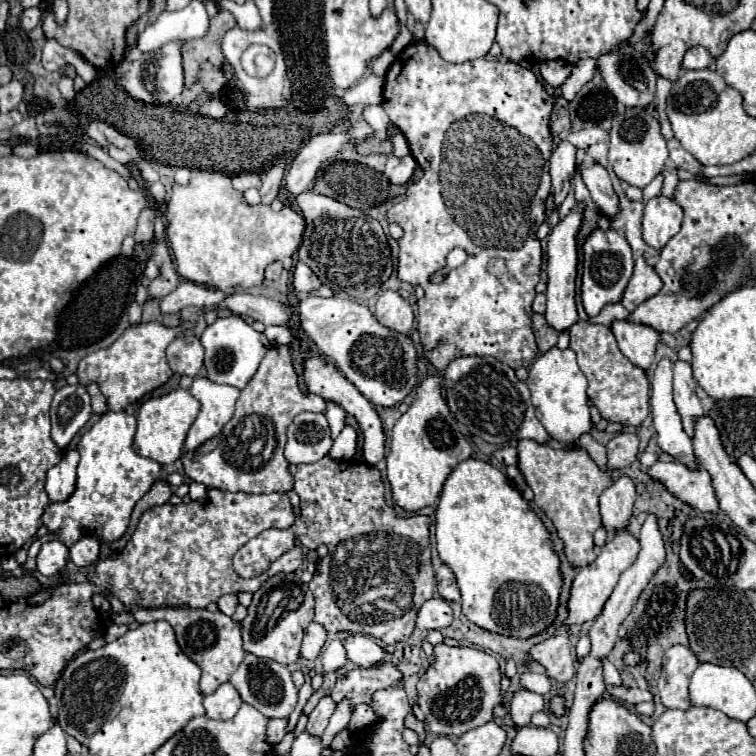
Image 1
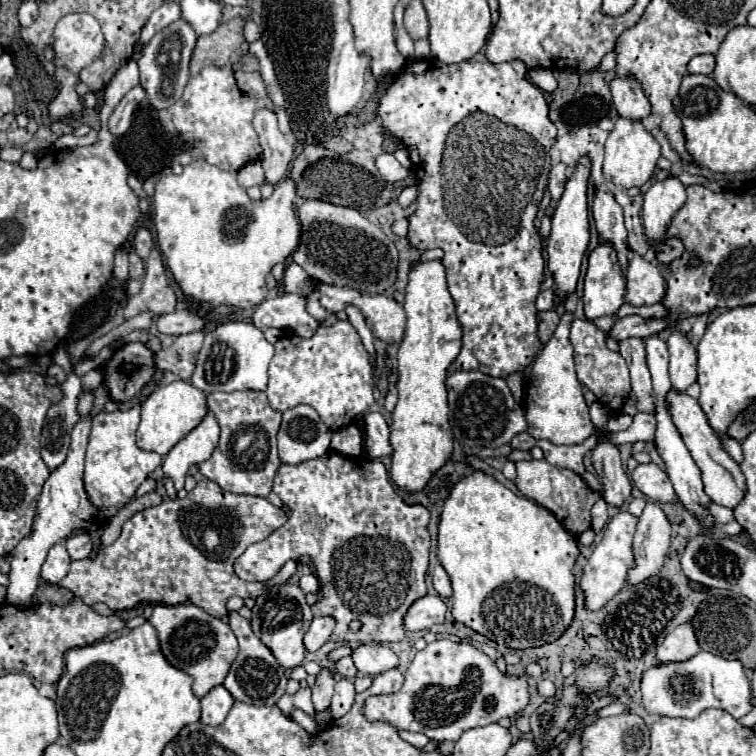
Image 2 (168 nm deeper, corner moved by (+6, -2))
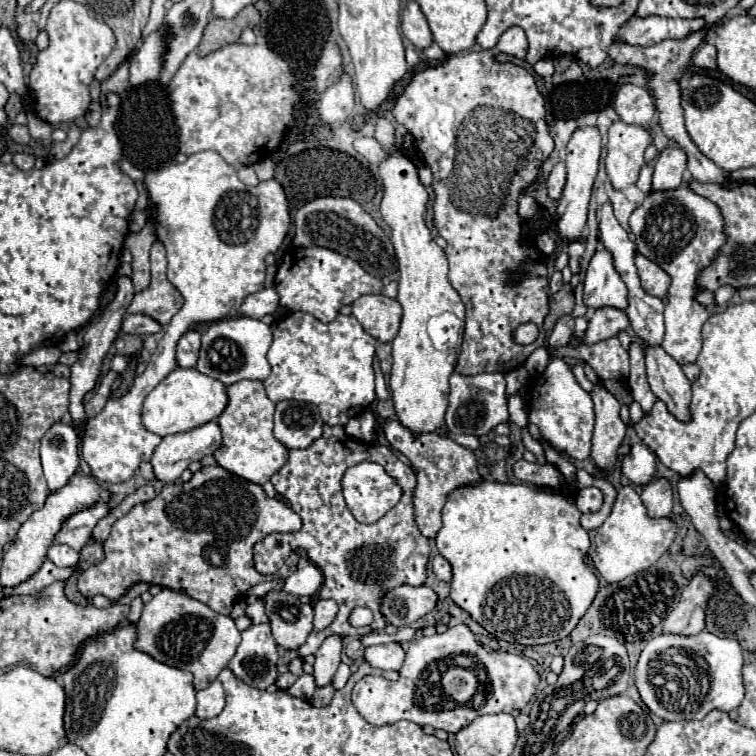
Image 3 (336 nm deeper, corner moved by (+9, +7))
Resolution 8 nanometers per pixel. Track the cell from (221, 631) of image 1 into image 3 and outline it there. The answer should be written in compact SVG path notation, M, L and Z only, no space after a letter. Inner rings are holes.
M167 588L145 604L137 630L139 642L135 646L163 664L189 670L195 676L195 690L207 688L219 676L241 642L241 632L235 628L235 622L229 616L217 614L203 602Z

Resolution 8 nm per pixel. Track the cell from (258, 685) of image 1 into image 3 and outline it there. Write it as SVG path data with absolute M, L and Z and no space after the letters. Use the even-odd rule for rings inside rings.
M267 624L243 630L243 640L227 668L247 686L267 690L277 680L277 646Z

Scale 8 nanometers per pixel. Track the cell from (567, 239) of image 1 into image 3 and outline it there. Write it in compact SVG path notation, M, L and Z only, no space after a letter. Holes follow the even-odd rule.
M595 128L575 130L567 144L567 160L565 160L567 182L565 182L563 194L559 198L559 204L557 204L557 232L559 232L559 238L563 238L567 242L579 242L583 238L583 228L587 222L587 206L589 206L591 186L597 176L599 156L601 156L599 130L595 130Z

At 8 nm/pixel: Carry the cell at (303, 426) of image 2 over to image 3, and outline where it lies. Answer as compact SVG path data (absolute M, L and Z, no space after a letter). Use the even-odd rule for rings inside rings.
M283 400L275 410L275 438L293 448L307 448L323 434L323 420L319 408L307 402Z

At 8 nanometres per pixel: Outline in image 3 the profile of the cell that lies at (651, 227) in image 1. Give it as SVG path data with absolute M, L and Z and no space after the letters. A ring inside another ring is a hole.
M677 146L663 150L655 160L655 174L653 174L653 188L655 192L675 190L683 182L687 156Z

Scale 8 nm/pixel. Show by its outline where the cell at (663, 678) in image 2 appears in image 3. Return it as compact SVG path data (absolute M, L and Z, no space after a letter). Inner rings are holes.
M707 630L691 638L661 634L641 652L635 666L635 686L647 708L663 720L699 720L711 710L731 712L745 696L741 676L743 650L731 638L719 638Z

